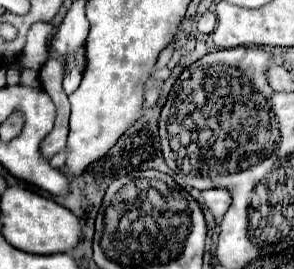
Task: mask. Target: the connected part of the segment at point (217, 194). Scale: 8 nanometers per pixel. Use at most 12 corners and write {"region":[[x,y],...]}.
{"region":[[225,188],[205,190],[203,200],[215,218],[231,206],[231,194]]}

